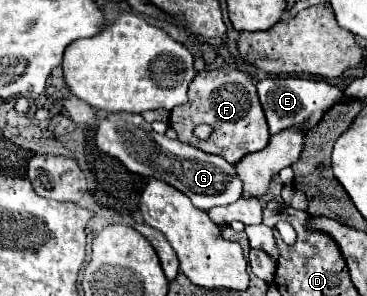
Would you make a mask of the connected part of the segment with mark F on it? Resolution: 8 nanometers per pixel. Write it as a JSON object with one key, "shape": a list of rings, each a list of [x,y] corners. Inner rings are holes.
{"shape":[[[231,68],[197,72],[189,84],[189,102],[171,110],[169,126],[175,128],[179,140],[189,142],[203,152],[223,156],[229,164],[239,162],[251,152],[259,152],[267,146],[271,136],[251,74]],[[199,124],[209,124],[213,128],[207,140],[199,140],[195,136],[195,128]]]}

